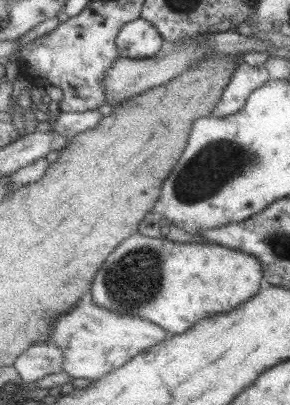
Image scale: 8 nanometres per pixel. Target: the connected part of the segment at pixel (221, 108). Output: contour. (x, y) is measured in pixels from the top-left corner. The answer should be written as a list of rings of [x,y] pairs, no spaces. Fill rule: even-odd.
[[[242,61],[231,72],[230,81],[223,87],[221,96],[212,108],[211,115],[214,117],[232,115],[238,111],[250,92],[268,80],[268,73],[262,64],[252,66]]]

